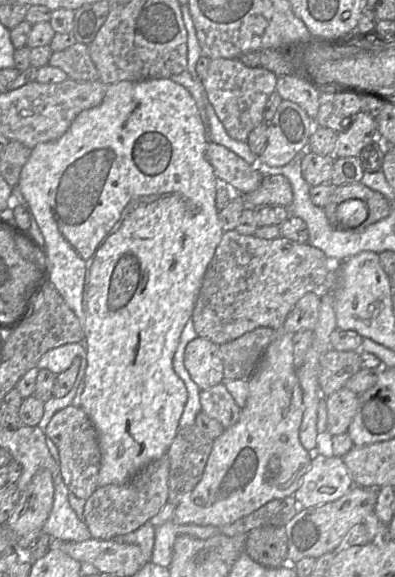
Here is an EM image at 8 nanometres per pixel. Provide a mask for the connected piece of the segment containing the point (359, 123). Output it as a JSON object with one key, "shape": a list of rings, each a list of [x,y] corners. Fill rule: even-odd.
{"shape":[[[359,112],[351,117],[350,126],[338,133],[333,155],[339,157],[357,157],[367,145],[379,140],[377,122],[374,117]]]}

